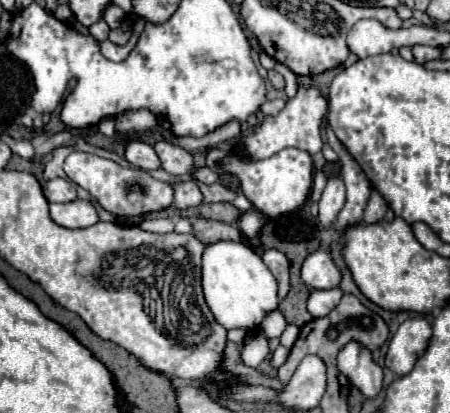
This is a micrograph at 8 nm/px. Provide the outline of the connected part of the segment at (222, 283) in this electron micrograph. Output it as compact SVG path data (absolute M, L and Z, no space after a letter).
M222 240L206 246L202 256L202 288L208 308L226 330L256 330L270 312L278 310L278 286L270 268L242 242Z

